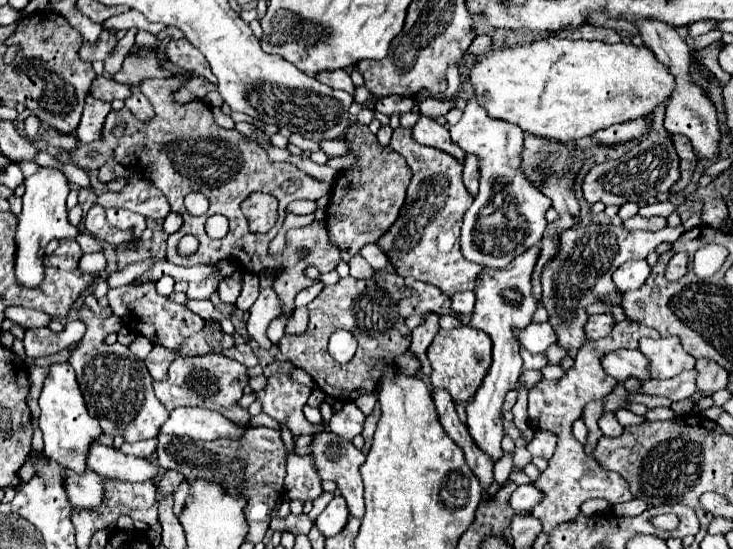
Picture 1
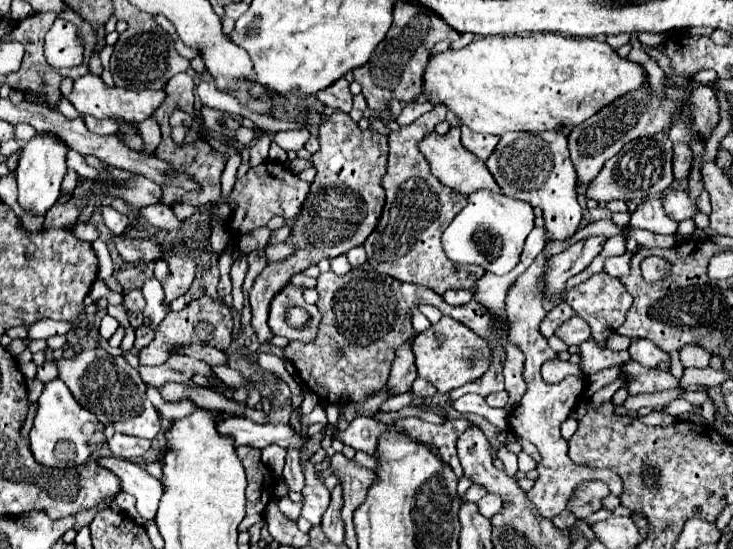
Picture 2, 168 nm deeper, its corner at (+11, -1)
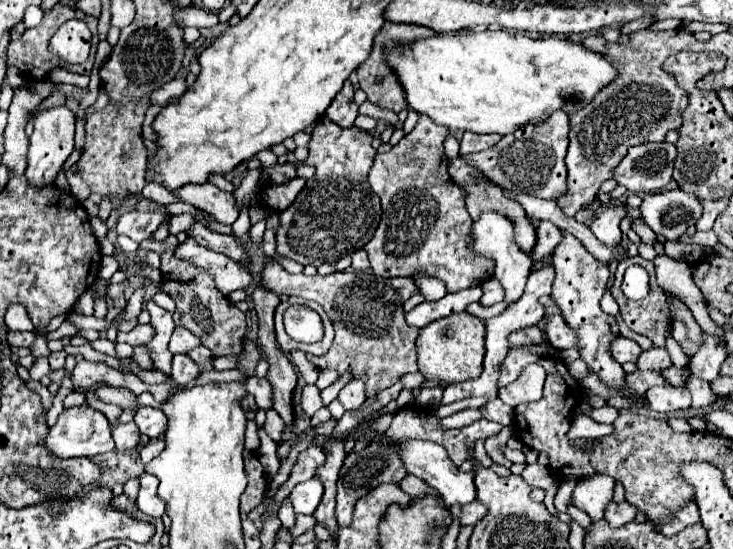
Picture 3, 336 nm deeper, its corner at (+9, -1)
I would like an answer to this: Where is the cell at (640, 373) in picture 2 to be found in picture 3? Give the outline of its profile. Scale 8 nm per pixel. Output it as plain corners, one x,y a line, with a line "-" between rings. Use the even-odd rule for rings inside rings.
654,386
648,388
646,398
650,400
650,410
654,412
672,412
672,410
684,410
690,408
692,394
686,386

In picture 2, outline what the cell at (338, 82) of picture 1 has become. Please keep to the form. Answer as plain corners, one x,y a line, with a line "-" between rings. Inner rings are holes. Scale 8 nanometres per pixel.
340,78
336,84
328,86
324,92
318,92
318,100
330,108
350,112
352,110
352,94
348,90
348,80

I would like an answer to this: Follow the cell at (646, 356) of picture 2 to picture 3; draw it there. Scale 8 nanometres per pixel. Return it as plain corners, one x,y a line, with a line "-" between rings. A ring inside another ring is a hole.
618,336
614,342
612,342
612,356
624,364
624,362
636,362
642,354
642,348
638,342
630,340
630,338
624,338
624,336

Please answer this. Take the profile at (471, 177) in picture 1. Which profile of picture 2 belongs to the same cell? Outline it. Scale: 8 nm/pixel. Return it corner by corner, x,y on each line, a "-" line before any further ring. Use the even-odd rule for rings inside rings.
462,128
462,144
466,150
476,154
480,160
486,160
490,152
494,152
498,142
498,136
488,136
488,134
476,134
470,128

